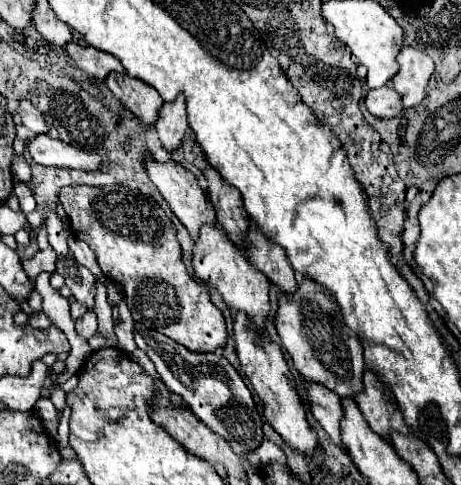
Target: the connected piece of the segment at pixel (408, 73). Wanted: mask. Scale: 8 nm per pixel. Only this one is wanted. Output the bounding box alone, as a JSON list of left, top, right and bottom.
[391,46,433,108]

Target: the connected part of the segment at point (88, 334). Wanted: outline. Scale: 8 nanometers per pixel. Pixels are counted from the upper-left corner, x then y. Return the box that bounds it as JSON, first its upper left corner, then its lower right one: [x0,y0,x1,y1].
[75,312,97,338]

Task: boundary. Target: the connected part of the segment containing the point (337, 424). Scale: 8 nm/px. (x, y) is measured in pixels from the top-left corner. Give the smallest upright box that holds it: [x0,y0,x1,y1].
[307,384,347,450]

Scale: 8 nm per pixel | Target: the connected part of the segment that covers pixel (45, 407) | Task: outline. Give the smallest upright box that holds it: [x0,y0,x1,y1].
[35,398,61,422]

